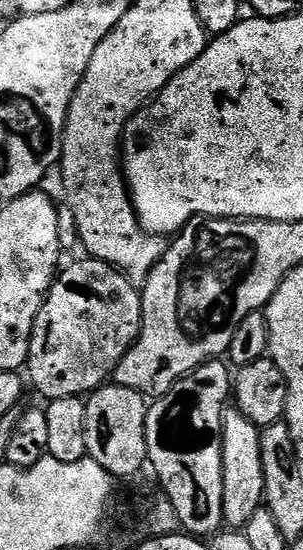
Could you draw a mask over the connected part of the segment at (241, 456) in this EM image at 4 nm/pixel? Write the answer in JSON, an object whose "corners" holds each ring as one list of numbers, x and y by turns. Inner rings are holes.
{"corners":[[225,409,222,420,222,512,224,526,244,528,264,506,264,477,262,476,261,427,250,424,242,412]]}

